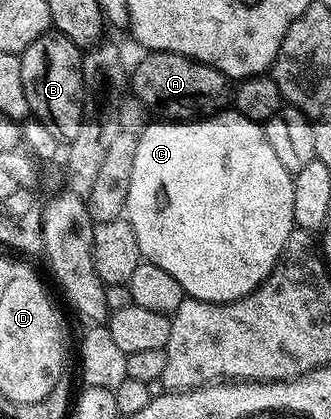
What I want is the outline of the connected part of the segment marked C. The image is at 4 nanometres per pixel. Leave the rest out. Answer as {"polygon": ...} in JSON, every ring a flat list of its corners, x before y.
{"polygon":[[215,112,198,120,155,120,152,126,145,127,137,134,137,156,133,156,133,176,129,176,125,217,133,228,133,236,137,236,142,261,157,264,157,268,165,268,165,272,169,272,169,276,173,276,173,280,181,284,186,297,206,302,232,302,252,294,279,263,279,257,285,248,285,240,289,240,289,236,297,228,293,216,294,183,294,177,273,153,269,140,265,140,262,125,245,116,234,112]]}

